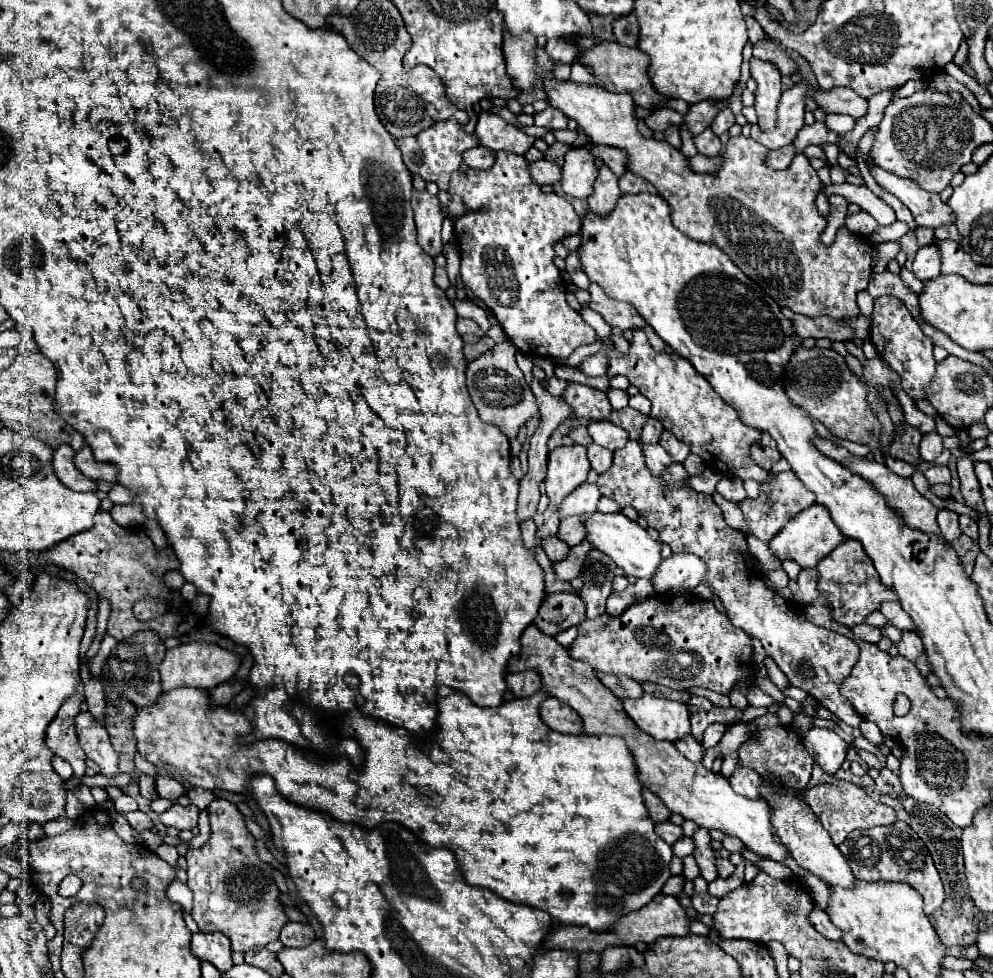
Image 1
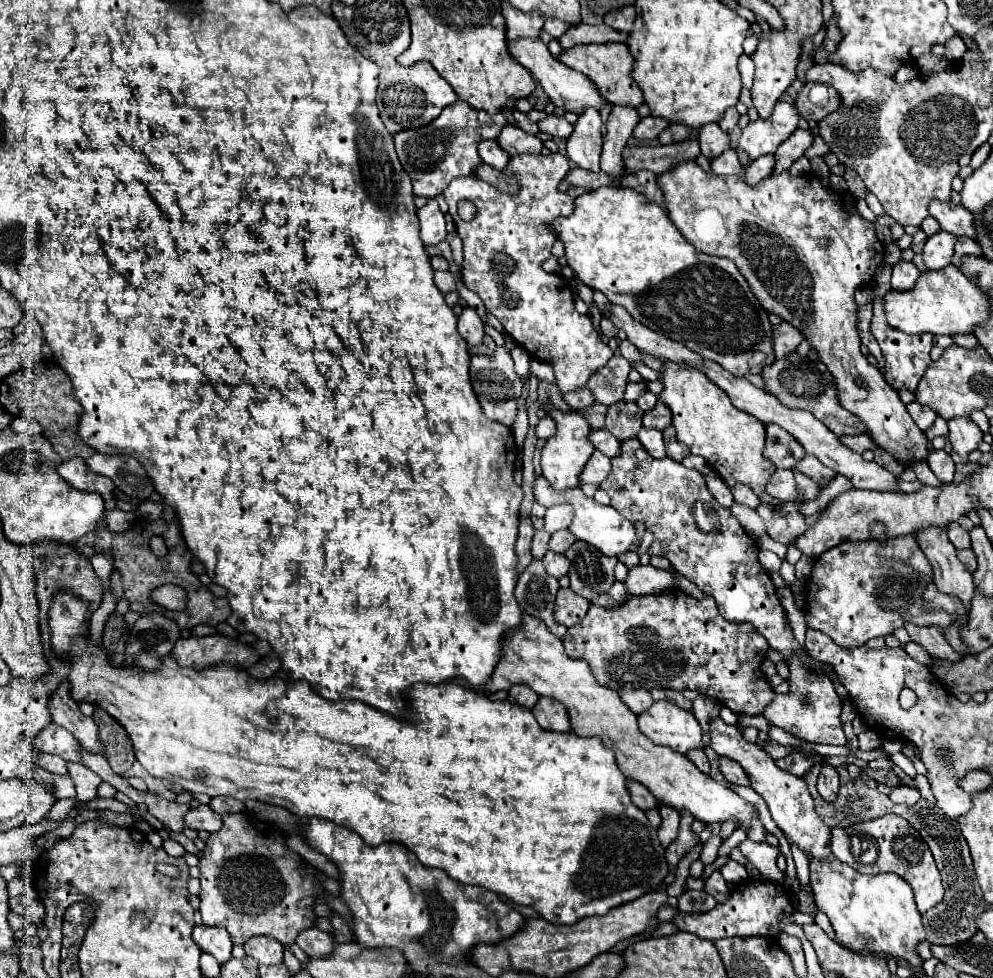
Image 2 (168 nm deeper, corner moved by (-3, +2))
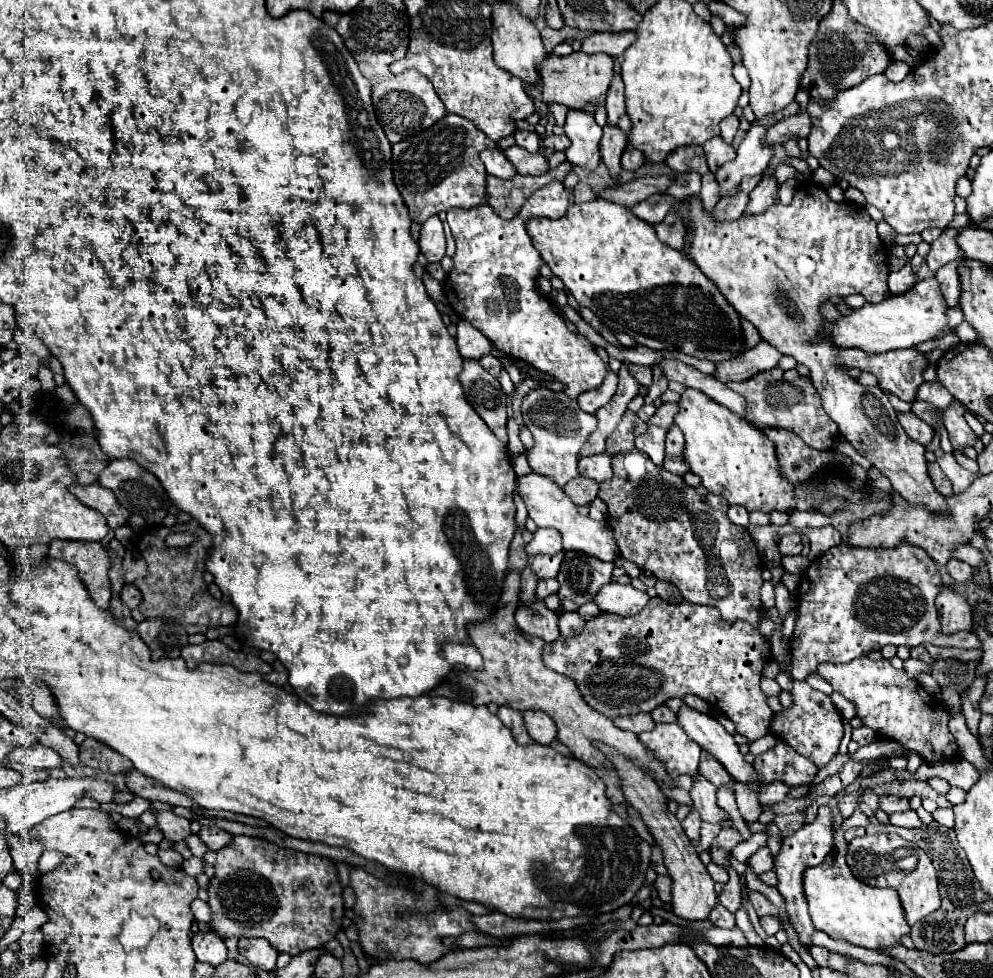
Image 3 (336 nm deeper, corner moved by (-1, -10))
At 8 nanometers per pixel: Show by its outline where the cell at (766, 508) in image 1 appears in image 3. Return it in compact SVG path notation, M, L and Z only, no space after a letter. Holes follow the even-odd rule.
M795 533L795 535L785 535L781 537L779 541L779 551L781 555L799 555L803 549L803 543L801 543L801 535Z

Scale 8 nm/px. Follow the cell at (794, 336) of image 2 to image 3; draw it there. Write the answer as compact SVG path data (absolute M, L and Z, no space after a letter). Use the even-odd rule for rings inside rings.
M761 341L757 347L743 351L729 361L717 363L713 377L723 383L743 381L743 379L749 379L761 371L777 367L779 359L781 359L781 353L775 347L771 347L767 341Z

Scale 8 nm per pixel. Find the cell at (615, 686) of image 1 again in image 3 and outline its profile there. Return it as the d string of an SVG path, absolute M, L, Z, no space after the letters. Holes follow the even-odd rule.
M639 713L639 715L629 715L629 717L619 717L613 721L615 727L623 729L623 731L631 731L635 735L643 733L643 731L651 731L655 727L655 721L651 719L649 713Z

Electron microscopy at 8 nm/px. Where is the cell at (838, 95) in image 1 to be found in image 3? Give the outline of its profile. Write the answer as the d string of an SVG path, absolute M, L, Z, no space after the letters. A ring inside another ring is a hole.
M801 111L789 119L781 119L775 125L771 125L763 137L763 141L767 141L769 145L779 145L781 141L787 141L791 137L807 137L811 131L811 117L807 115L807 111Z

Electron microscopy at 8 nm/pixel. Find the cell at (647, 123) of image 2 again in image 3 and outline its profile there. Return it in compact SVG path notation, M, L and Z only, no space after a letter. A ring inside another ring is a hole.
M627 147L623 157L621 157L621 165L625 171L637 171L641 165L643 165L643 153L639 149L633 149L633 147Z

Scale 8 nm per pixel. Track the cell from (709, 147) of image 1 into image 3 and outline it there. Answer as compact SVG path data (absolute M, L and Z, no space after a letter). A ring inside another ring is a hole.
M721 137L709 139L707 143L703 143L703 149L705 149L705 157L711 173L715 173L723 163L735 159L735 149L729 143L725 143Z

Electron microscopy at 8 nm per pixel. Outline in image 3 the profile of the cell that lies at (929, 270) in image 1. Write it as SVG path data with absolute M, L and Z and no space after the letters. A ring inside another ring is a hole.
M945 229L933 243L931 243L931 251L927 255L927 265L929 269L935 273L937 269L941 269L943 265L947 265L953 259L963 259L963 251L957 245L957 229Z

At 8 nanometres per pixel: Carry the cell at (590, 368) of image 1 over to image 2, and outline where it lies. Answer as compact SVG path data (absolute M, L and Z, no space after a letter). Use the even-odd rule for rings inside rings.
M523 153L509 157L503 169L507 179L517 181L519 193L505 193L475 175L453 179L443 193L463 241L463 283L483 299L487 311L501 321L503 329L521 349L553 365L557 387L563 393L583 387L589 375L603 367L613 355L609 345L603 343L601 335L593 329L591 319L577 313L569 281L541 267L543 261L551 257L551 247L557 239L549 225L561 215L571 215L575 209L573 199L557 191L557 185L569 169L569 161L561 153ZM459 201L471 201L477 207L471 221L459 217Z

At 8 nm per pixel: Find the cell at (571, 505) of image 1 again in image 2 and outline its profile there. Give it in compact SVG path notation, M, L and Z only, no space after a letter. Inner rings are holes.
M569 503L553 505L545 513L545 531L555 533L555 531L561 531L561 529L567 529L571 519L573 519L573 505L571 507L569 507Z

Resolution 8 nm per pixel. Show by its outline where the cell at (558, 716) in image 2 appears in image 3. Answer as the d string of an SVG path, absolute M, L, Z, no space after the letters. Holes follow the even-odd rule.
M523 711L523 721L529 737L539 745L549 745L557 737L557 727L553 719L543 711Z

